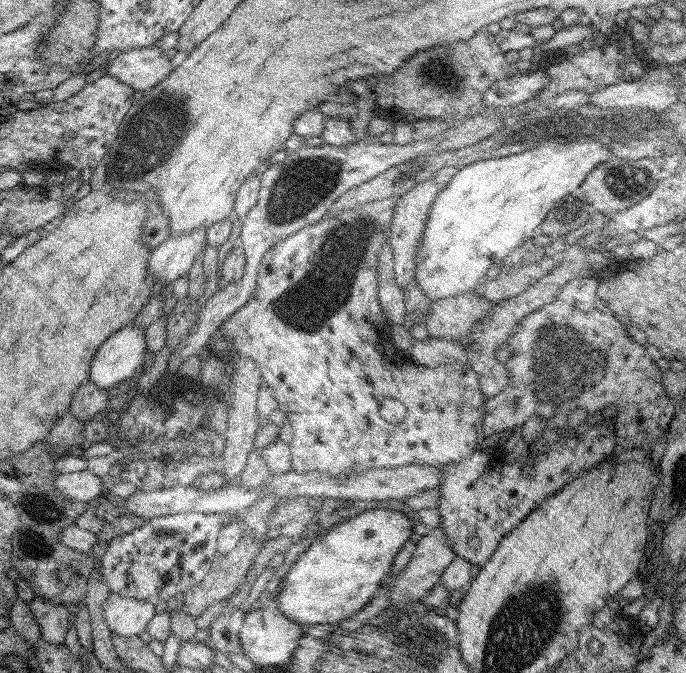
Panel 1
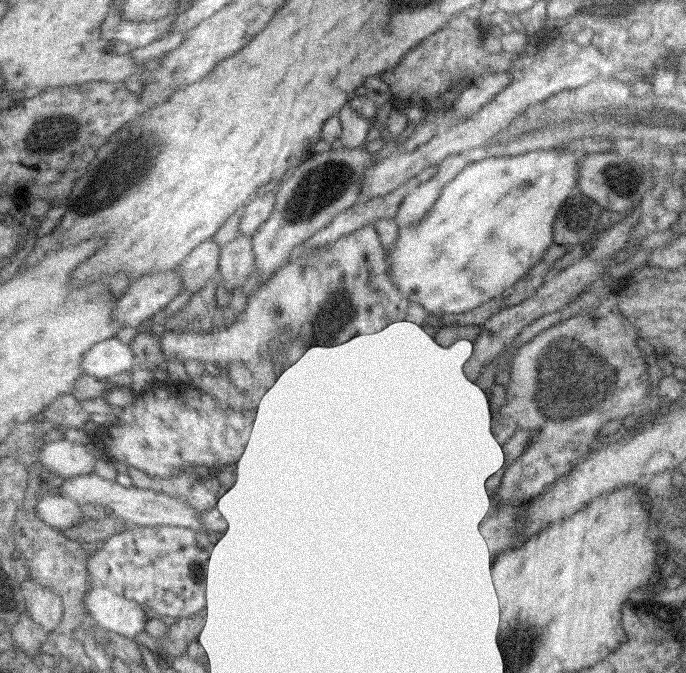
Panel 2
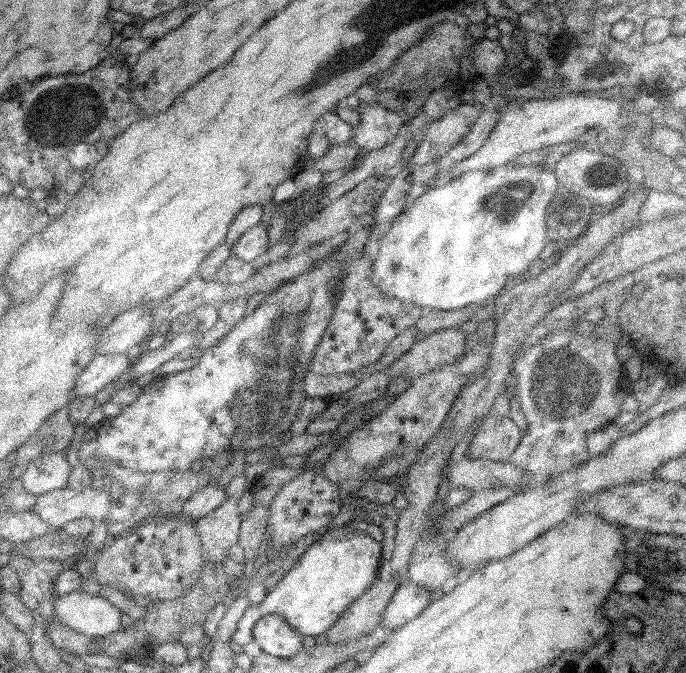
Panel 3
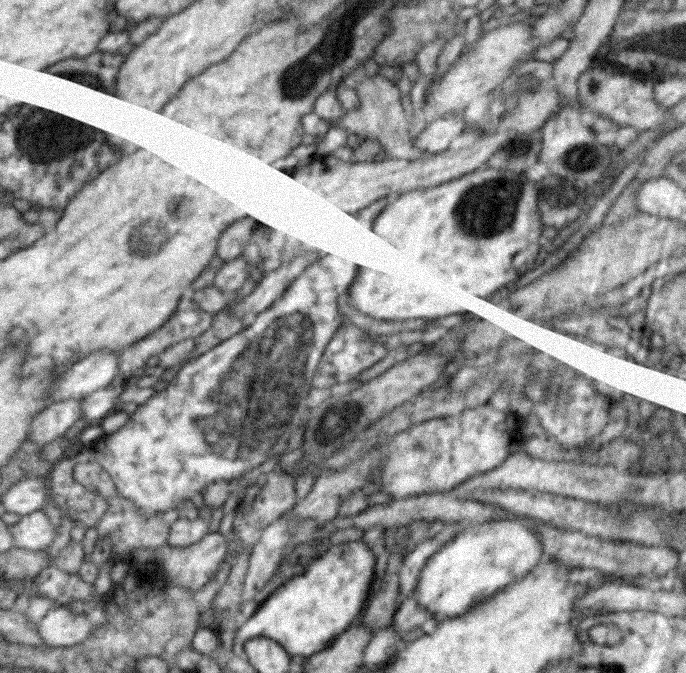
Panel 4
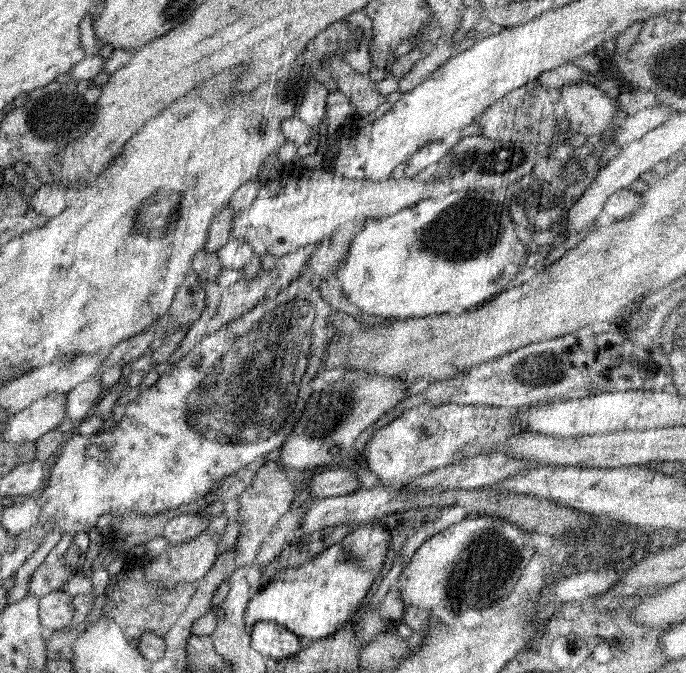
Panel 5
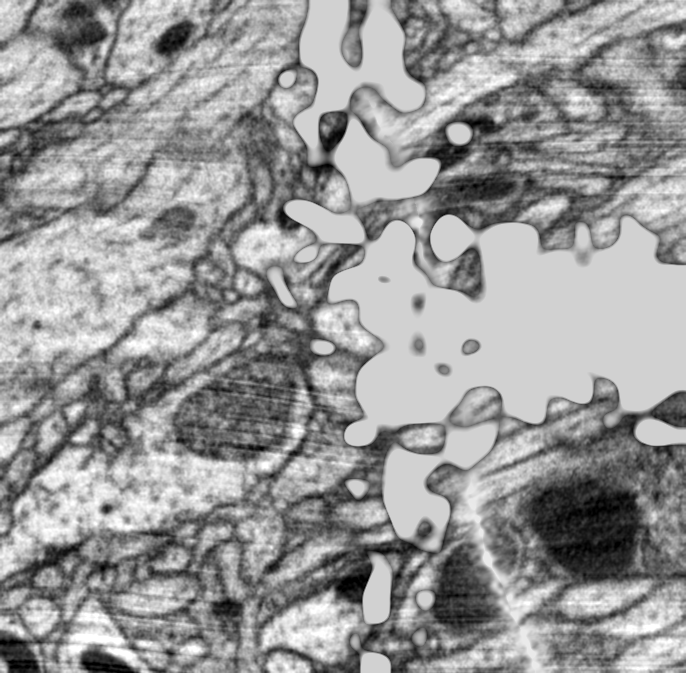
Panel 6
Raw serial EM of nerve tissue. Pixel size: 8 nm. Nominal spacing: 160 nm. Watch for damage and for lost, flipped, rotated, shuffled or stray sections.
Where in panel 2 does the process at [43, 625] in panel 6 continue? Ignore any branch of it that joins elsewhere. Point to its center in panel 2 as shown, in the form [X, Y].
[109, 611]

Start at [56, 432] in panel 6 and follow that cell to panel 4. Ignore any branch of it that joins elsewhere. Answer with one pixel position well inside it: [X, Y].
[94, 407]

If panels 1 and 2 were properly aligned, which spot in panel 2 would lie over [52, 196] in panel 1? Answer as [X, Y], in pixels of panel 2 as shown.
[19, 223]

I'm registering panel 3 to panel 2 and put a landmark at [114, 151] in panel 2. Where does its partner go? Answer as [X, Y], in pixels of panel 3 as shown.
[126, 139]

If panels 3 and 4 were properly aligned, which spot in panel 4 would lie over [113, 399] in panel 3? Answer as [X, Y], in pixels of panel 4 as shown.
[104, 421]

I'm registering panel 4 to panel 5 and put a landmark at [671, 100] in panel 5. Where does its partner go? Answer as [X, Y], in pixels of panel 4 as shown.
[679, 80]

